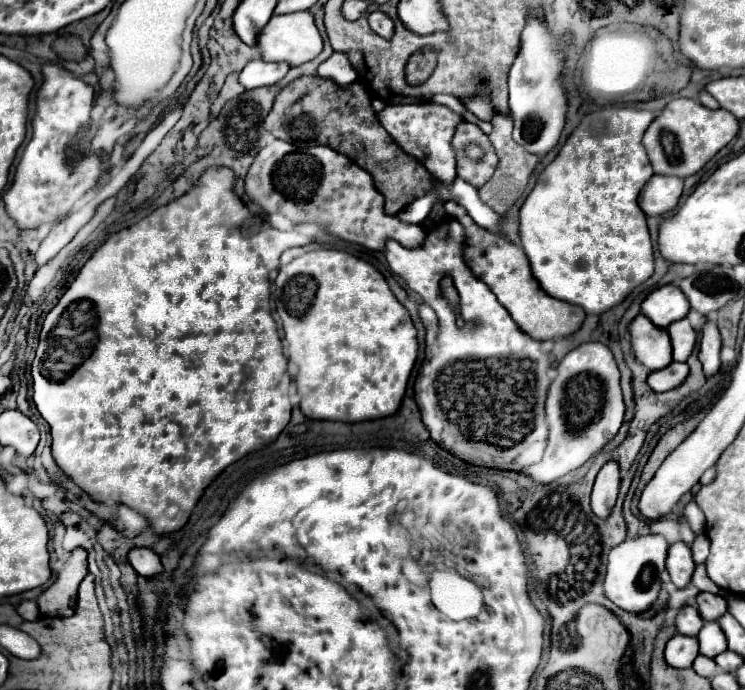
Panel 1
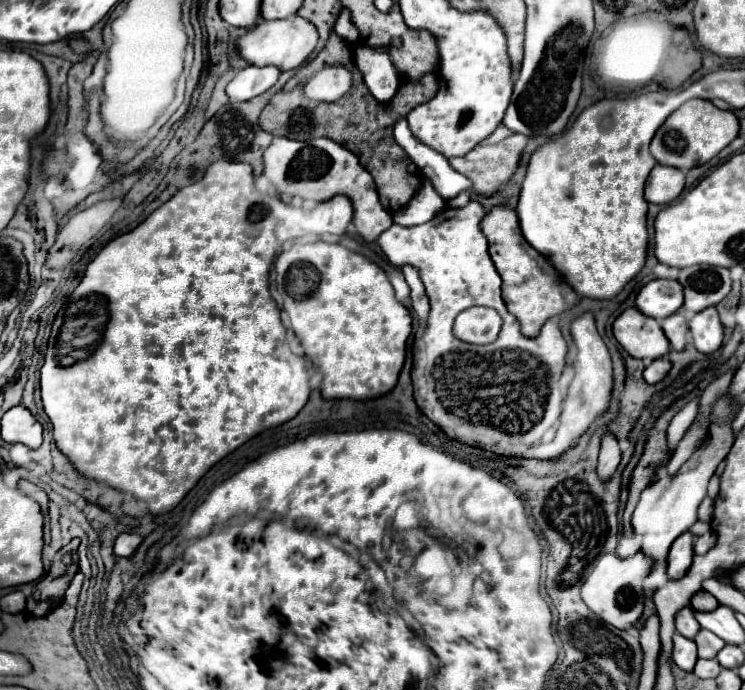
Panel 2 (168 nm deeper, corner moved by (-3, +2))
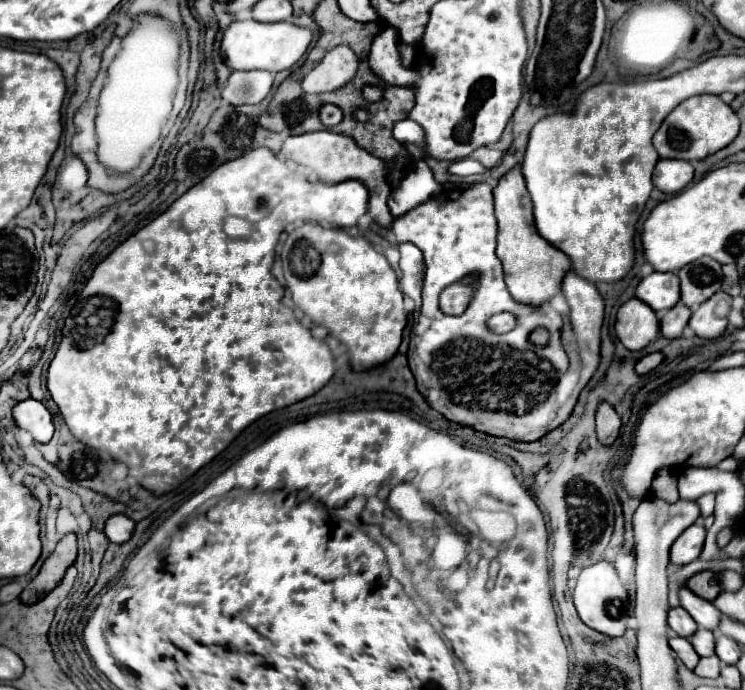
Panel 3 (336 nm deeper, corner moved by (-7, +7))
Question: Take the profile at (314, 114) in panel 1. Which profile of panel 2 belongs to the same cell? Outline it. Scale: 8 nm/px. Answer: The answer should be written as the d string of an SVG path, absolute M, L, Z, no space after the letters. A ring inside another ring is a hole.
M331 34L327 46L317 54L317 58L313 58L311 62L301 66L299 72L283 86L283 90L277 92L271 98L271 102L261 112L259 122L261 122L261 128L265 132L275 134L275 136L285 136L285 138L291 138L291 140L331 138L333 142L351 150L361 160L361 164L371 172L371 176L377 184L381 204L385 206L385 210L397 212L397 210L405 208L409 204L409 200L413 198L413 194L419 190L421 172L407 158L405 150L401 150L401 146L397 146L397 142L393 138L393 132L391 132L393 122L397 122L397 118L405 118L415 106L431 100L435 96L435 92L437 92L437 88L431 88L431 90L427 90L427 88L407 88L407 92L399 90L391 98L389 106L383 104L383 102L377 102L371 96L369 88L365 86L363 76L357 70L355 62L351 62L349 46L337 34ZM327 64L343 64L353 74L353 86L351 86L349 94L345 94L341 100L331 102L331 104L309 100L303 94L303 86L319 70L323 70Z

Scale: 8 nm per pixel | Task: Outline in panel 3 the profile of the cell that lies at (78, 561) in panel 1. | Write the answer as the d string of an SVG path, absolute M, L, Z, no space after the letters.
M69 533L57 543L55 551L45 559L41 571L21 591L19 599L23 603L33 603L33 601L39 601L41 597L45 597L45 593L49 593L63 579L67 567L71 567L75 563L75 557L77 557L77 535Z

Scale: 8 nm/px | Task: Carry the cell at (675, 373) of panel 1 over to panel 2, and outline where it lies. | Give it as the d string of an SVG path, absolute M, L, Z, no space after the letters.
M659 358L659 360L653 360L649 368L645 368L643 378L647 378L647 384L657 384L669 374L669 370L671 370L671 362L667 358Z

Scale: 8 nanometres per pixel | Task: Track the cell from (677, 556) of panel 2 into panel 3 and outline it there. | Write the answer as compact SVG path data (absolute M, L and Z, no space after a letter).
M691 525L689 529L685 529L685 533L681 533L681 537L677 537L677 541L673 543L671 549L671 563L673 565L687 565L691 561L695 561L701 555L705 543L705 527L703 525Z

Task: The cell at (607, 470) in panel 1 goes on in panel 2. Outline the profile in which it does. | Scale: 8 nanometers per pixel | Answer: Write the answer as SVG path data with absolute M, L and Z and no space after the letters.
M611 434L603 436L601 454L599 454L599 466L597 466L597 474L601 476L603 482L611 480L611 476L615 474L619 462L621 462L621 450L619 450L617 440Z

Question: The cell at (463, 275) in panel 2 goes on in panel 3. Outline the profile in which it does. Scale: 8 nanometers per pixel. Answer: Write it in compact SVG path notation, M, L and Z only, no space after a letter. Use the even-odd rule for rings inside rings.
M475 183L465 191L445 189L399 217L393 225L395 243L411 241L417 245L423 251L427 267L421 293L421 319L425 317L429 325L415 345L415 359L425 367L425 379L417 389L427 397L427 403L449 421L497 437L535 441L563 423L557 399L549 399L559 377L569 367L559 333L563 321L551 303L539 307L523 305L507 291L501 261L495 255L497 223L491 191L487 183ZM471 273L479 273L481 277L475 291L475 295L481 297L473 297L463 315L445 315L439 309L439 293ZM501 311L511 311L517 317L517 327L511 333L495 335L489 331L487 321ZM535 327L549 331L549 343L545 347L535 347L529 341Z

